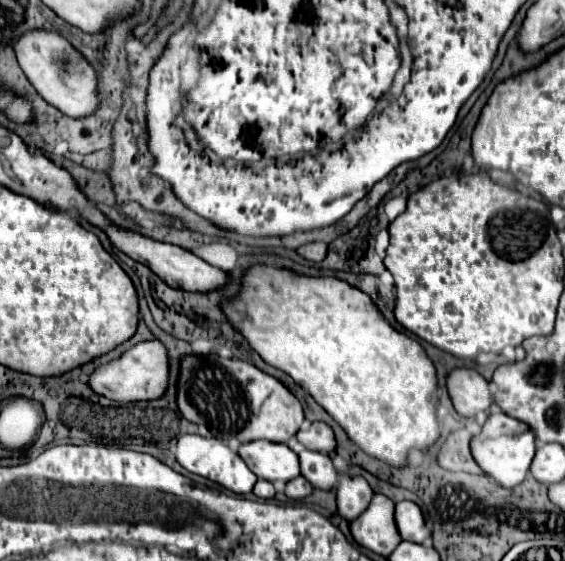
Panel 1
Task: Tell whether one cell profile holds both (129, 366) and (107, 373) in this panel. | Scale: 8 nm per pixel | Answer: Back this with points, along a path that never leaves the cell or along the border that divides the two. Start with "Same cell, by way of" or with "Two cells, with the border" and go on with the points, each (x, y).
Same cell, by way of (121, 376)

